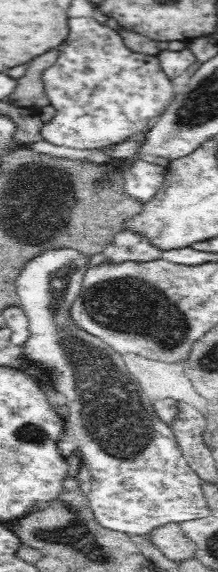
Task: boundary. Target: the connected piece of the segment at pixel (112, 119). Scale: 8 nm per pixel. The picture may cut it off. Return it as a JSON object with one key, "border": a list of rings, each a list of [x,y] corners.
{"border":[[[94,18],[68,20],[68,36],[58,46],[58,58],[42,72],[42,93],[56,110],[54,118],[42,127],[45,141],[82,153],[125,142],[133,134],[144,132],[175,98],[174,84],[162,70],[158,55],[133,51],[118,31]]]}

